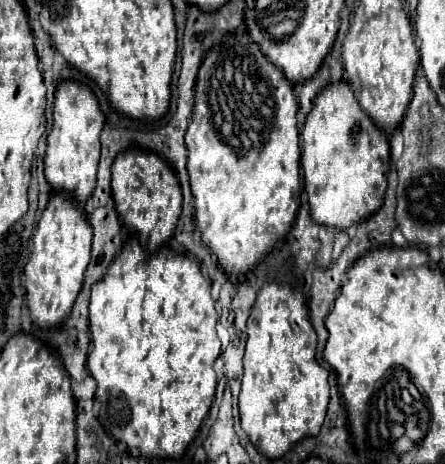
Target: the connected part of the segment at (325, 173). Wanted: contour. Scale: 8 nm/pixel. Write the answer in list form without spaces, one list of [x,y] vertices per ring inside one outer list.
[[[336,82],[326,86],[314,100],[312,112],[306,116],[302,128],[302,170],[304,184],[310,202],[310,214],[316,224],[336,228],[344,232],[348,226],[358,224],[372,216],[384,202],[386,192],[386,174],[390,168],[390,142],[382,134],[370,116],[360,108],[348,82]]]

